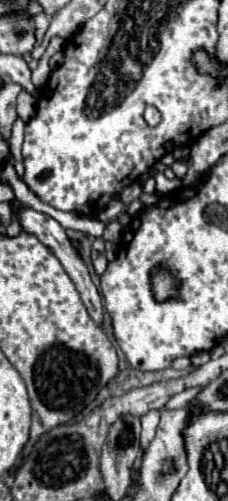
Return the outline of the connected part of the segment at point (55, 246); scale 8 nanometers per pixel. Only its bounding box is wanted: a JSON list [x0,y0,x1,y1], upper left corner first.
[19,204,103,326]

